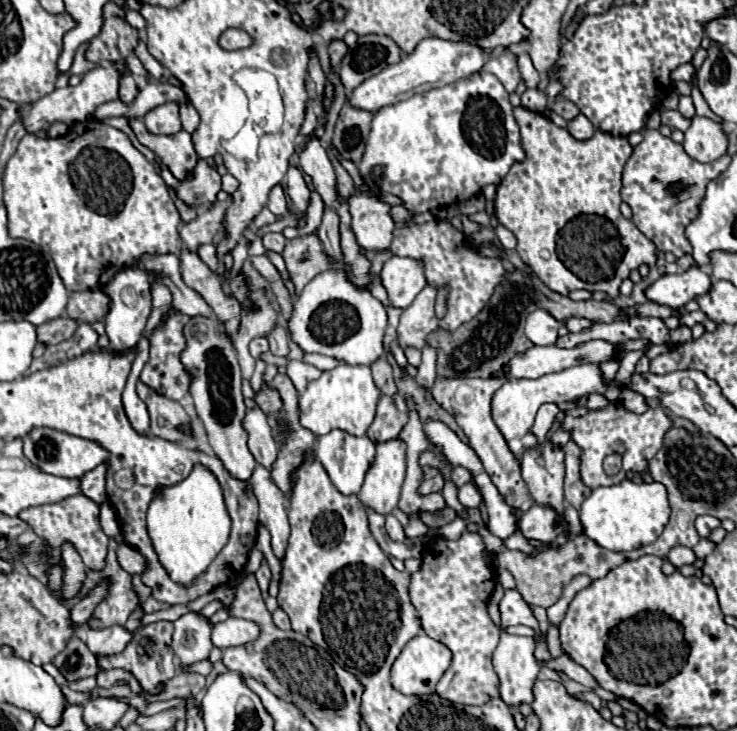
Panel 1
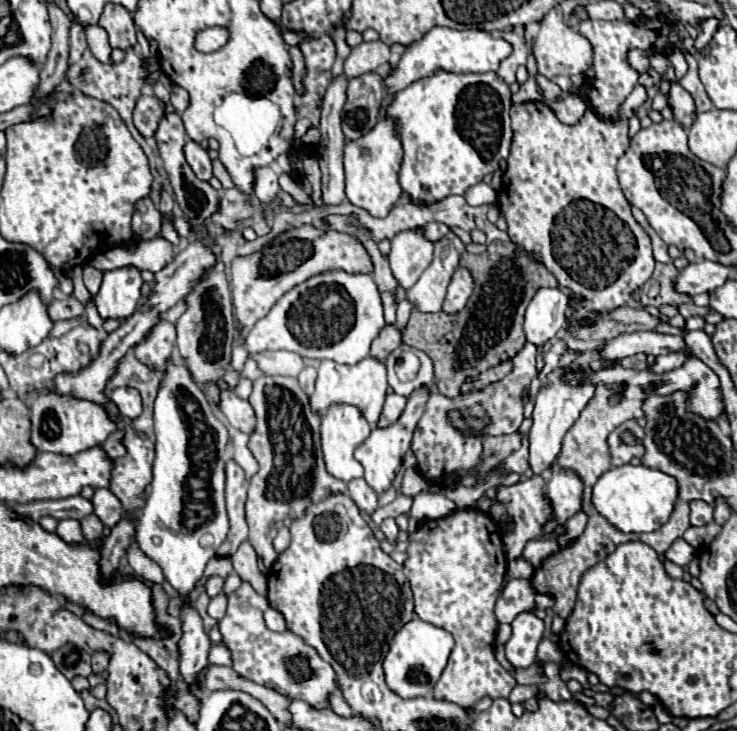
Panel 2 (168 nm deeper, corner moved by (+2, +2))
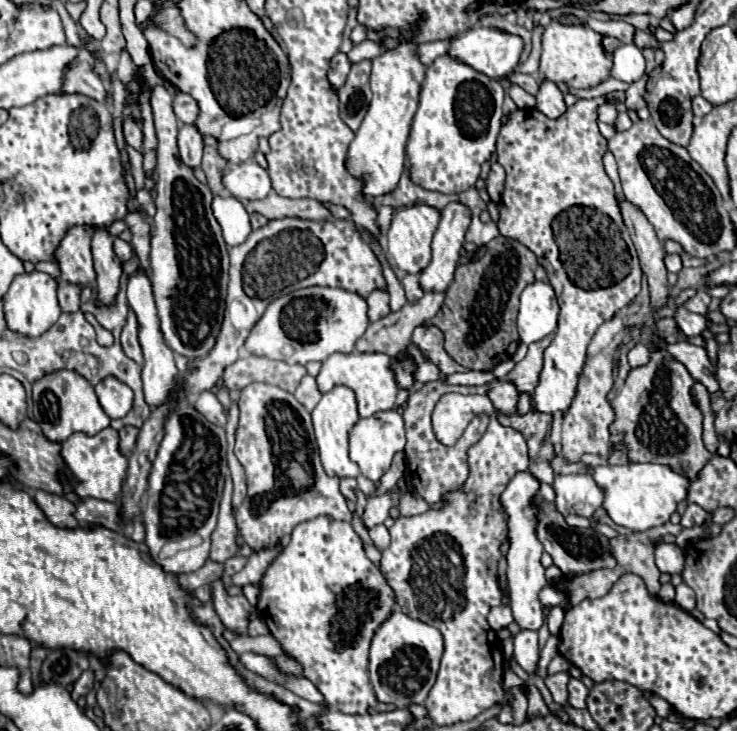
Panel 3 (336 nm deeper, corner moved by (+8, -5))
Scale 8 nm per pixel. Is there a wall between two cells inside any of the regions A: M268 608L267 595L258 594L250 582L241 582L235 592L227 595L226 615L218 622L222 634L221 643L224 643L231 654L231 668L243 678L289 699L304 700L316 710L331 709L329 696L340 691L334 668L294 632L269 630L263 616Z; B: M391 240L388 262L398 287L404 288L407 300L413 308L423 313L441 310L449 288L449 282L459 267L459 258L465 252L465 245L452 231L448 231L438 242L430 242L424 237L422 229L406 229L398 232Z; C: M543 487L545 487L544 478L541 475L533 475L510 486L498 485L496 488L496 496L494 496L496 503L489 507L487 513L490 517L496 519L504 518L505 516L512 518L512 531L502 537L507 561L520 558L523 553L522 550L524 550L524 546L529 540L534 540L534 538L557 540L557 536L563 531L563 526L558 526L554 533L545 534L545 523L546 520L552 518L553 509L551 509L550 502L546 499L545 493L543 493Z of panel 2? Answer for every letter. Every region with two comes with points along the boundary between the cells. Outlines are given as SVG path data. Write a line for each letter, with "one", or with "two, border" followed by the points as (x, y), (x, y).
A: one
B: two, border (434, 243), (432, 259), (407, 291)
C: one

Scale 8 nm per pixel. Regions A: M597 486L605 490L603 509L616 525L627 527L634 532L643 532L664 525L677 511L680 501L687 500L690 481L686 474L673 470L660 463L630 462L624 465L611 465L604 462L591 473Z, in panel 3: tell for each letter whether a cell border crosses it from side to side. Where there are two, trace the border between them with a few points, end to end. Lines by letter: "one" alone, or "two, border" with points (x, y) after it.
A: one

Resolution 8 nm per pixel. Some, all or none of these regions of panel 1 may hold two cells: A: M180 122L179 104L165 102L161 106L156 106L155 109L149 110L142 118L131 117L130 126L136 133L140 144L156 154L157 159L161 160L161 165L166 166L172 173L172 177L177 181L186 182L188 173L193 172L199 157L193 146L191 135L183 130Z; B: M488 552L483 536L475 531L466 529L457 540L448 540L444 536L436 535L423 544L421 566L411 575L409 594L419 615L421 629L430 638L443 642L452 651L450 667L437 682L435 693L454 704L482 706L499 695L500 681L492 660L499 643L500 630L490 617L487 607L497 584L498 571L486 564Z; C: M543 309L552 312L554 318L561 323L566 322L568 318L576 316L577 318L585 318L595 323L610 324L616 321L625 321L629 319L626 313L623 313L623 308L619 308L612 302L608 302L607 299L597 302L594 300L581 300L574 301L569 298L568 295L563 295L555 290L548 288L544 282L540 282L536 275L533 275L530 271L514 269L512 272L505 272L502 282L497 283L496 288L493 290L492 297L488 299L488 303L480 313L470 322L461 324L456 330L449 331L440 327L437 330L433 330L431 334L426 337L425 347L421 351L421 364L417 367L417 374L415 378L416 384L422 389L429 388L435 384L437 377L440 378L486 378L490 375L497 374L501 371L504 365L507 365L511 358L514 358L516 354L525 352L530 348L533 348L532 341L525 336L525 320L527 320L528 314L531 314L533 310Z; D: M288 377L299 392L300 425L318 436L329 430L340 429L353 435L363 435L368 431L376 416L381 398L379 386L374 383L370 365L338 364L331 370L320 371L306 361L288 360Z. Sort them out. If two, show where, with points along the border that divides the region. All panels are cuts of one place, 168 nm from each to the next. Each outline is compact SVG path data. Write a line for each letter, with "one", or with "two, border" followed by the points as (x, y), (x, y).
A: two, border (142, 118), (141, 120), (152, 133), (168, 134), (182, 129)
B: one
C: two, border (425, 347), (429, 346), (436, 351), (435, 370), (437, 376)
D: two, border (322, 371), (310, 382), (299, 394)

